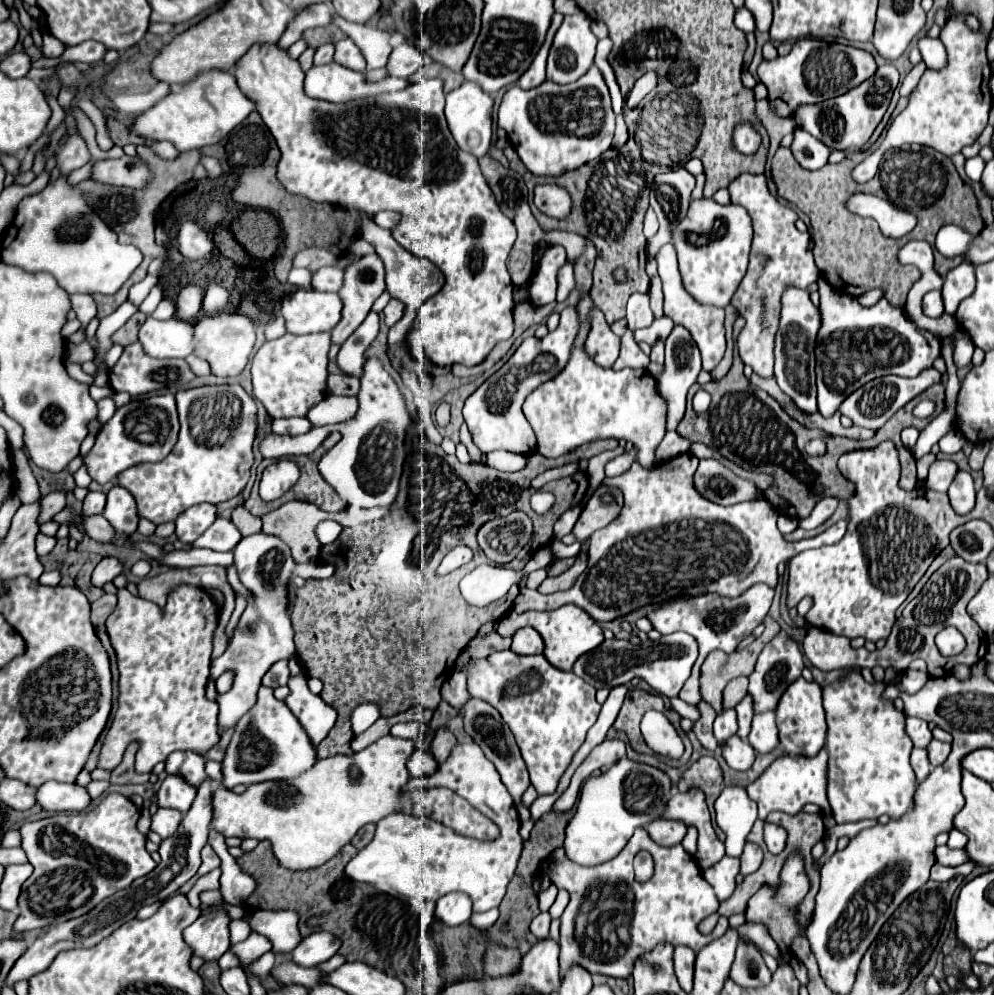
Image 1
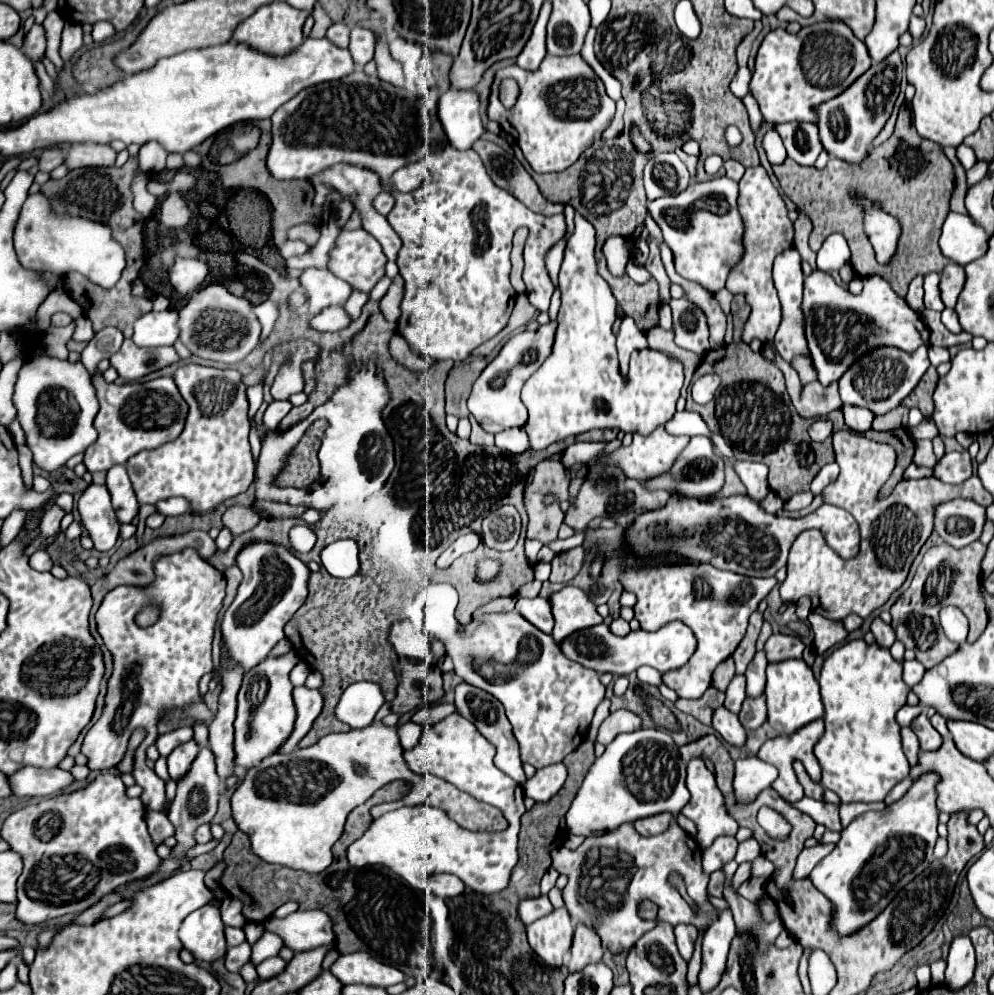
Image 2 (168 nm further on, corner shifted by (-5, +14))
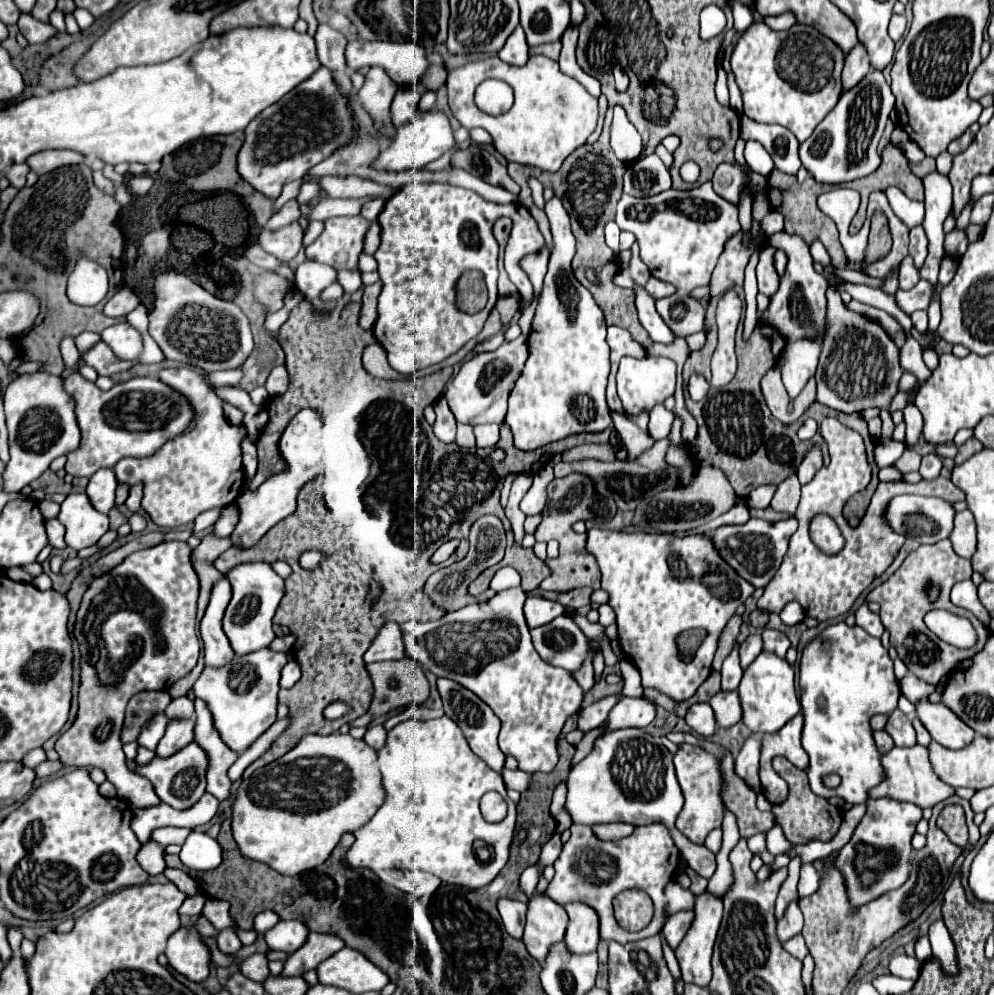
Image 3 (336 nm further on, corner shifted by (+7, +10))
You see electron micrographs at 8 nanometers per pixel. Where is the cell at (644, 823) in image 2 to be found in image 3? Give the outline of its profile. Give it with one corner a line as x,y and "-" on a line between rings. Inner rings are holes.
596,824
596,826
592,826
592,832
600,840
612,840
612,842
630,836
632,830
634,830
632,824

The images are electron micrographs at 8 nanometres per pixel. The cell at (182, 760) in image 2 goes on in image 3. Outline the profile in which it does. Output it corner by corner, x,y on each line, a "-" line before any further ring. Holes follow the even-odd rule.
194,716
192,718
172,718
168,720
166,734
162,736
156,748
156,754
162,758
172,756
174,752
184,748
192,740
194,740

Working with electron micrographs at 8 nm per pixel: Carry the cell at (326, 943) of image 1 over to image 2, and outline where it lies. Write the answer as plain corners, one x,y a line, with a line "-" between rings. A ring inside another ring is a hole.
298,910
282,920
268,918
264,922
264,928
278,934
284,940
284,944
294,952
334,944
332,920
322,910
308,910
308,912

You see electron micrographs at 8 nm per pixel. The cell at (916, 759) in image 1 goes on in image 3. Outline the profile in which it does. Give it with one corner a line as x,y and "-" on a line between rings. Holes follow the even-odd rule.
880,730
880,732
874,732
872,734
874,736
874,744
876,744
876,748
878,748
878,752
890,752
892,748
894,748
894,742
890,740
890,736
884,732
884,730

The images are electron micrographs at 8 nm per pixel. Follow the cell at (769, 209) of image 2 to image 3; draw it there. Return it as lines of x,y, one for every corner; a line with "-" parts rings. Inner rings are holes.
754,220
752,222
752,242
748,246
742,246
742,232
730,238
712,274
712,280
710,280
712,294
724,294
730,286
743,285
746,264
750,260
750,254
754,252
756,232
758,232
758,222

